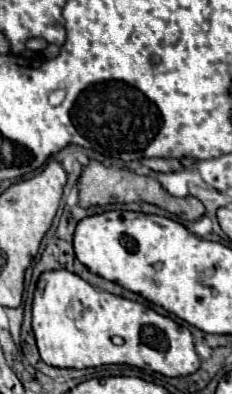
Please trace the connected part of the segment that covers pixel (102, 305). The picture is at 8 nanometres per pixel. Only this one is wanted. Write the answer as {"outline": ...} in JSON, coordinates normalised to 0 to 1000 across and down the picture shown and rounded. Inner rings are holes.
{"outline":[[[297,685],[177,695],[142,751],[142,843],[185,919],[237,934],[358,939],[453,924],[556,924],[728,959],[772,959],[849,944],[866,929],[806,827],[780,827],[668,787],[651,792],[599,766],[409,736],[384,716]],[[478,853],[530,853],[539,873],[496,878]]]}

